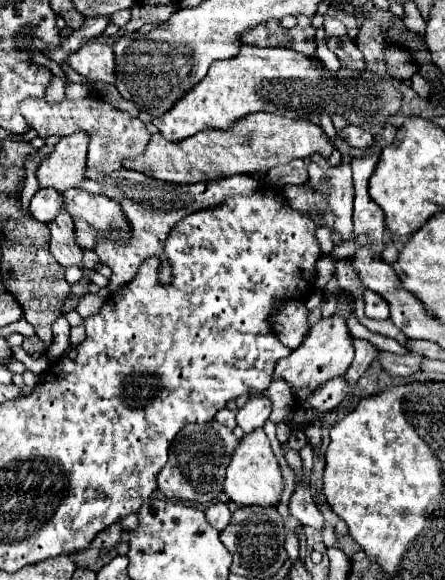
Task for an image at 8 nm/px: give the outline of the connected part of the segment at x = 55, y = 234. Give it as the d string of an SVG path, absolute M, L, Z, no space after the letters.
M60 210L58 216L52 222L48 222L50 252L62 266L80 266L82 262L82 248L74 242L72 228L72 216L66 210Z

